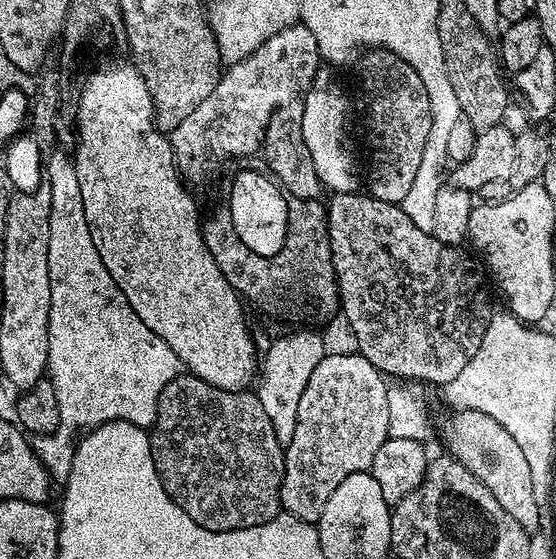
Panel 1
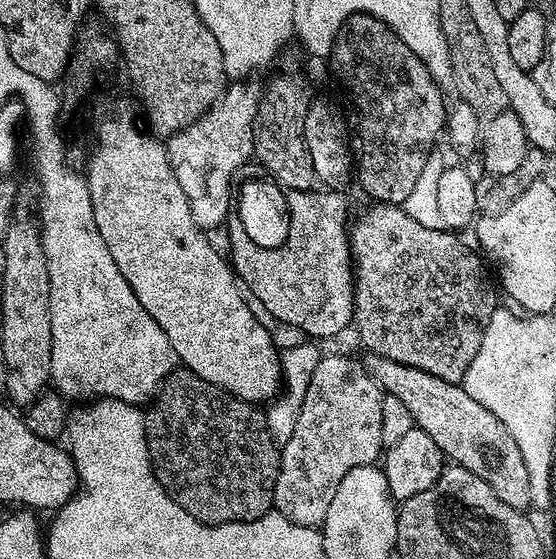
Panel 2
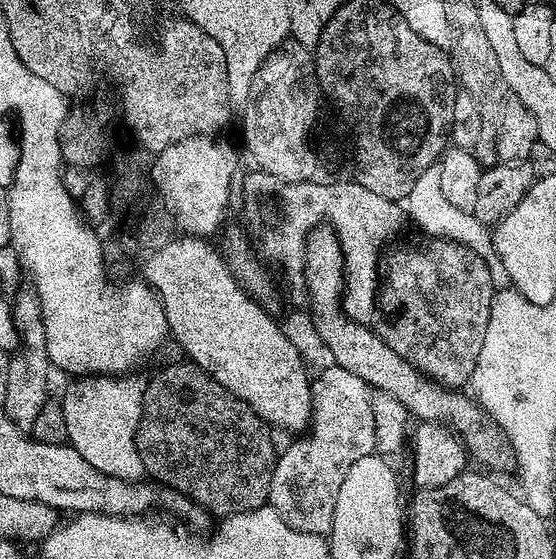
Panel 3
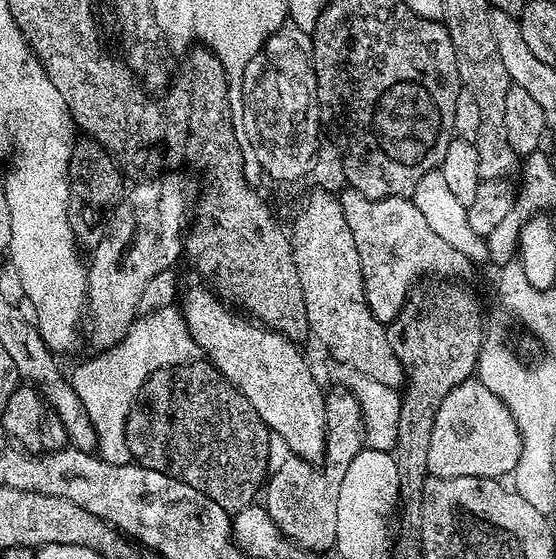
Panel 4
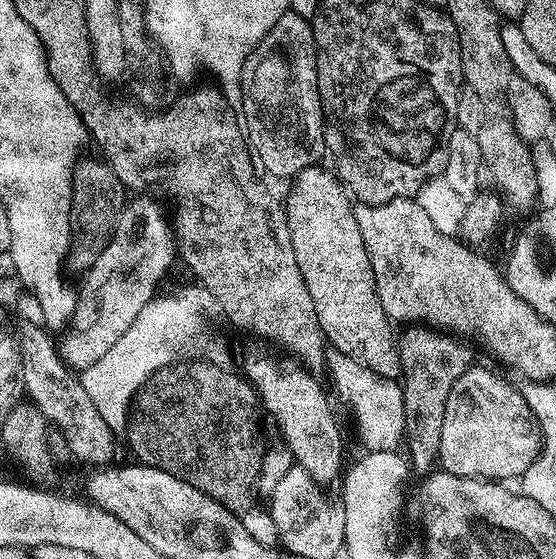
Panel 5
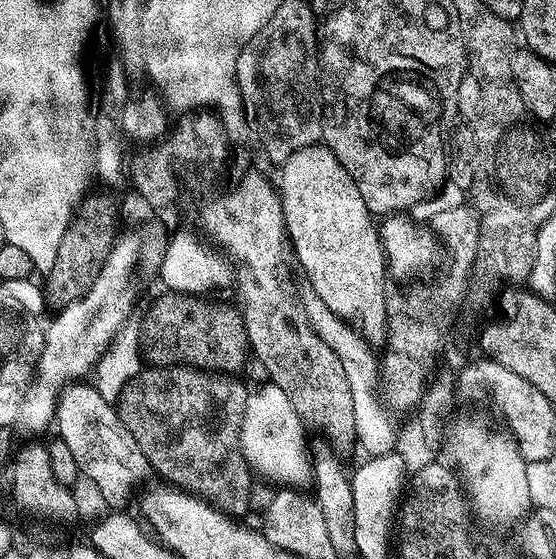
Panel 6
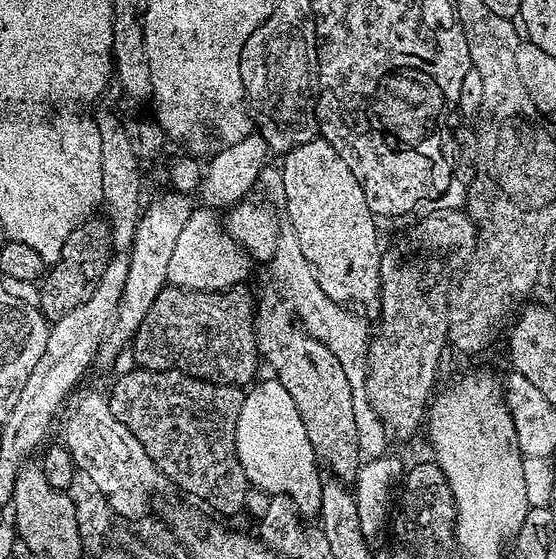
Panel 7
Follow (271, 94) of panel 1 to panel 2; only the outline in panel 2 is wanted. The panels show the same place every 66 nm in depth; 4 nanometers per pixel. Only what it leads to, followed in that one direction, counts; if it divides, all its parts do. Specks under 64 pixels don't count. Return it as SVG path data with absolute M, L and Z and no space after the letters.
M232 82L225 87L223 96L220 97L219 100L216 101L215 104L212 105L210 110L206 110L198 117L193 124L190 126L186 126L182 129L181 132L175 132L173 136L167 137L166 147L168 149L168 157L170 158L170 166L176 169L176 176L180 180L180 185L182 186L182 190L186 195L188 195L188 201L192 203L192 213L194 214L194 218L196 219L197 224L200 225L201 228L205 230L213 230L212 228L216 228L220 223L223 222L224 219L228 216L228 211L230 213L234 208L234 186L232 190L232 179L236 176L236 171L239 170L240 167L243 166L244 163L249 159L250 161L253 159L254 153L256 151L256 112L260 108L260 98L262 95L261 89L258 87L255 88L254 85L248 84L252 82Z

